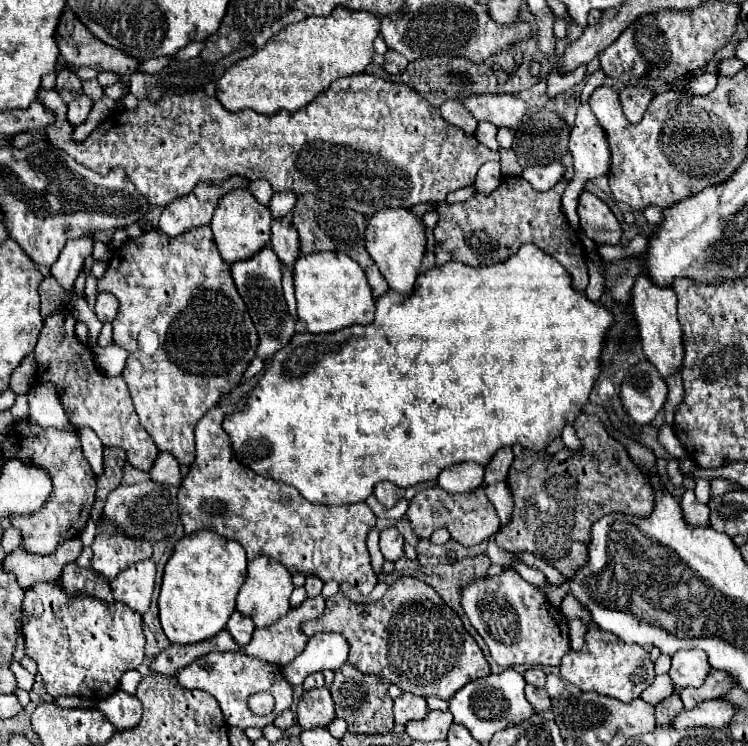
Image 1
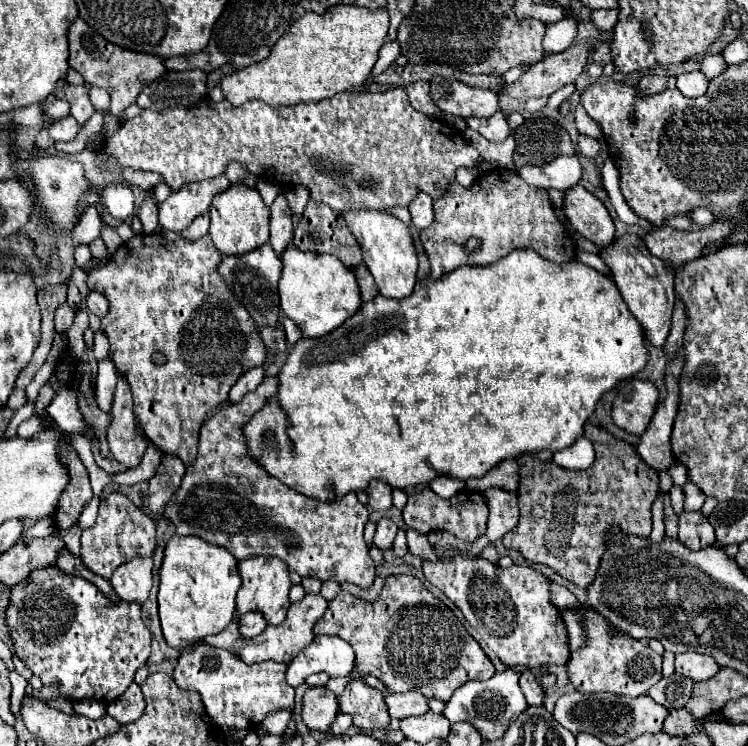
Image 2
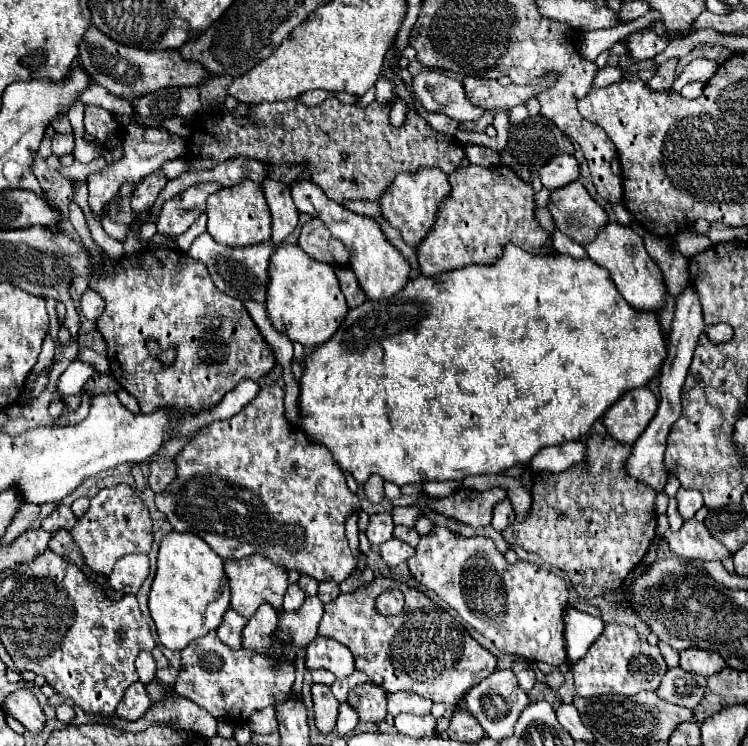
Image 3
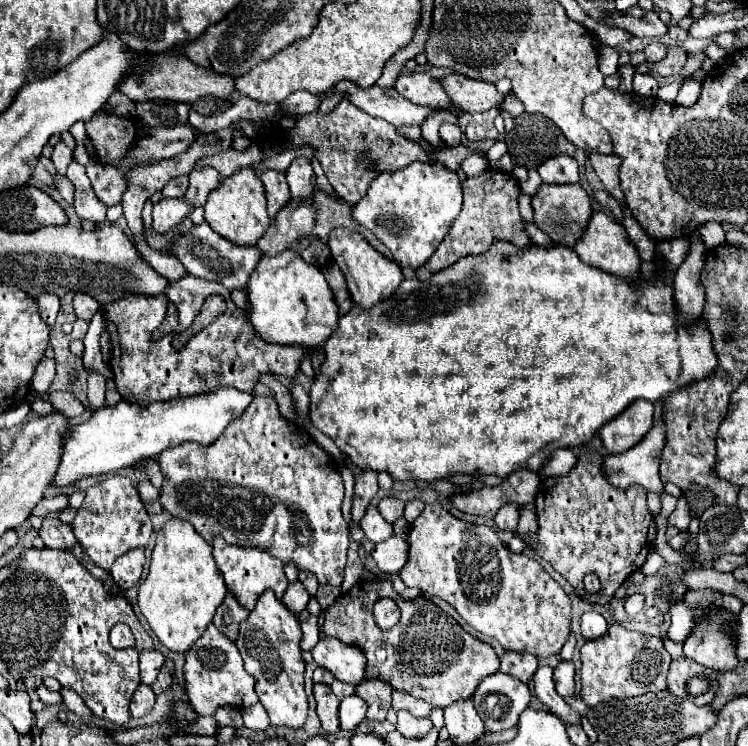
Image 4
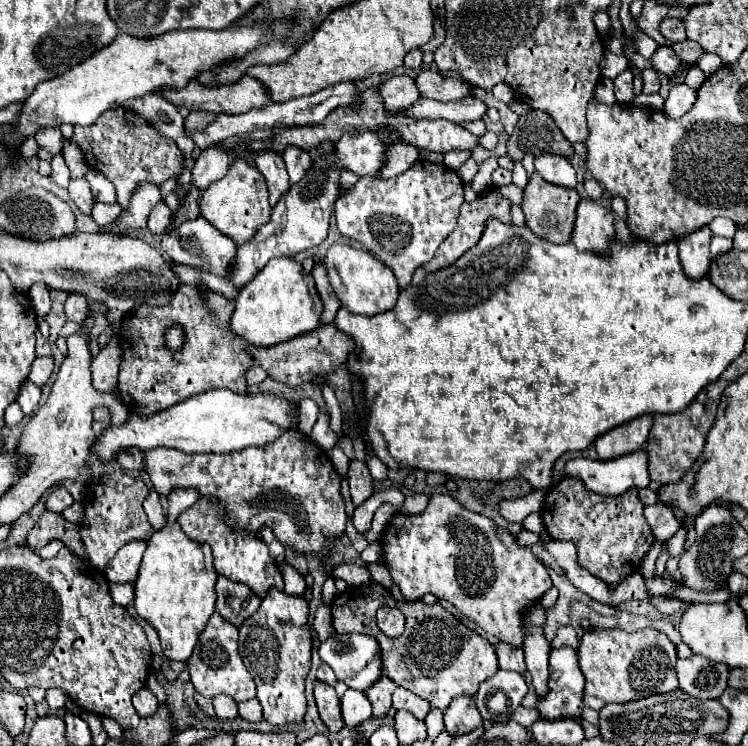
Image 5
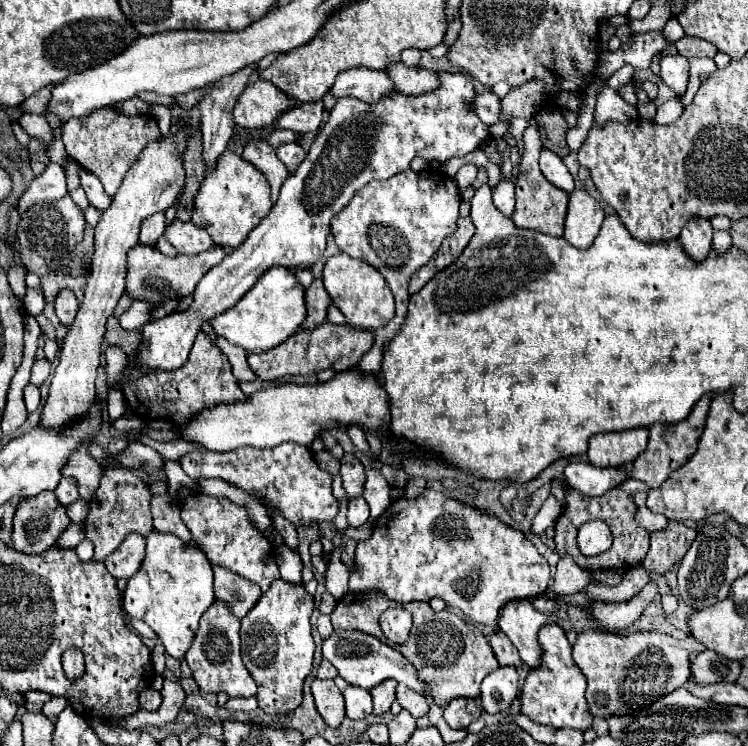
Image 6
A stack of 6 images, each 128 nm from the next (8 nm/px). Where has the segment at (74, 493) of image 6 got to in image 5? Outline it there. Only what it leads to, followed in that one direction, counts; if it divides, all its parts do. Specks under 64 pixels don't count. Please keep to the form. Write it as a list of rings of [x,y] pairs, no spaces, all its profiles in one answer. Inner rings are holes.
[[[56,486],[56,488],[48,494],[48,498],[46,498],[46,510],[60,514],[64,508],[72,506],[72,502],[74,502],[74,500],[72,500],[70,492],[68,492],[64,486]]]

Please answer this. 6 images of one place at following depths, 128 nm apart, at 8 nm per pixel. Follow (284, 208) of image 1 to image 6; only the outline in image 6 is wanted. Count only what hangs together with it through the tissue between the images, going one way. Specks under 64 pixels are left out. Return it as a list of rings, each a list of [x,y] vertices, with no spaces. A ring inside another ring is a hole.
[[[290,142],[290,144],[278,146],[276,154],[286,164],[288,172],[296,172],[296,168],[300,166],[300,162],[306,158],[306,152],[302,150],[302,146],[298,146],[298,142]],[[336,254],[326,260],[324,264],[324,286],[334,300],[334,304],[342,310],[346,316],[346,322],[354,328],[382,328],[386,326],[394,316],[394,296],[390,288],[386,286],[384,276],[376,272],[370,264],[364,264],[364,260],[352,260],[350,256]]]

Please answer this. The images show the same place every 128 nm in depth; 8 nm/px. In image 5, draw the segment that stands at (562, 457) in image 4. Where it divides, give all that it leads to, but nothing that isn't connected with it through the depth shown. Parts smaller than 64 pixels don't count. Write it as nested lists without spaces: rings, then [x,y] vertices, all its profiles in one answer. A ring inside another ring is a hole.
[[[638,450],[616,460],[572,458],[564,466],[566,476],[580,478],[586,488],[602,496],[620,496],[628,486],[648,486],[648,452]]]

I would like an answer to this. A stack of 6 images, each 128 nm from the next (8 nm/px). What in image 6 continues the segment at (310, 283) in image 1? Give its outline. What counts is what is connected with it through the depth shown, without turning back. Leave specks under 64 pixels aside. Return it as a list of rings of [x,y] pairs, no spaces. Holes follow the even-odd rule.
[[[270,268],[260,276],[252,292],[246,292],[228,312],[216,316],[210,326],[216,334],[222,334],[228,342],[242,346],[246,352],[270,350],[290,338],[304,322],[304,292],[304,286],[296,280],[290,268]]]

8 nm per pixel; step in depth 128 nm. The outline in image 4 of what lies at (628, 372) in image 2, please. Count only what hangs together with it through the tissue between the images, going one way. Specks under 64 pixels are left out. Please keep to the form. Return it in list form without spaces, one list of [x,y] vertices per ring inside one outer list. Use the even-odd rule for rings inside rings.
[[[682,236],[680,238],[658,242],[658,244],[656,244],[656,252],[660,252],[660,256],[666,260],[664,264],[666,264],[668,270],[672,270],[672,272],[668,272],[668,274],[658,272],[658,274],[660,274],[658,280],[654,280],[654,282],[646,282],[646,280],[642,280],[642,284],[640,284],[638,288],[630,286],[630,284],[624,282],[622,278],[612,276],[612,274],[608,274],[608,272],[604,272],[604,270],[600,270],[600,268],[586,266],[586,264],[578,258],[578,254],[576,254],[572,248],[568,248],[568,246],[552,246],[552,248],[542,248],[542,246],[534,246],[534,248],[518,248],[518,246],[510,244],[510,242],[494,242],[486,254],[460,258],[460,260],[458,260],[456,264],[452,264],[450,268],[436,272],[428,282],[422,282],[422,280],[418,280],[418,278],[414,278],[414,280],[404,280],[404,282],[398,286],[398,290],[396,290],[390,298],[386,298],[384,302],[378,302],[376,306],[372,306],[372,308],[368,308],[368,310],[364,310],[364,308],[360,308],[360,306],[352,306],[352,310],[340,318],[340,326],[338,326],[336,334],[324,344],[324,362],[322,362],[318,374],[316,374],[314,380],[312,380],[312,390],[310,390],[310,420],[312,420],[314,426],[318,426],[320,432],[328,434],[328,436],[336,442],[336,446],[338,446],[348,458],[352,458],[352,462],[354,462],[360,470],[374,470],[374,472],[382,472],[382,470],[384,470],[384,472],[388,472],[394,480],[400,480],[400,482],[404,482],[404,480],[428,480],[428,482],[434,482],[434,480],[440,480],[440,478],[446,478],[446,476],[452,476],[452,474],[480,474],[480,476],[496,474],[496,476],[506,478],[508,474],[512,474],[512,472],[516,472],[516,470],[520,470],[520,468],[526,468],[526,464],[528,464],[528,470],[538,472],[538,470],[542,468],[542,464],[548,460],[548,456],[552,454],[552,450],[556,450],[556,448],[560,448],[560,446],[562,446],[562,448],[572,448],[572,446],[582,446],[582,444],[590,442],[590,438],[596,434],[596,430],[600,430],[602,424],[606,424],[608,420],[612,420],[614,416],[618,416],[618,414],[620,414],[624,408],[628,408],[634,400],[638,400],[638,398],[646,398],[646,400],[650,400],[650,402],[656,402],[658,398],[664,398],[664,396],[668,396],[670,392],[674,392],[674,390],[678,390],[678,388],[682,388],[682,386],[692,384],[694,380],[702,380],[702,378],[706,378],[710,372],[716,370],[716,352],[714,352],[714,348],[712,348],[712,336],[710,336],[708,328],[704,326],[704,320],[700,320],[700,322],[696,322],[696,324],[692,324],[692,326],[688,326],[688,328],[680,326],[676,320],[672,322],[672,316],[674,316],[674,308],[672,308],[672,306],[674,306],[674,300],[672,300],[672,278],[674,278],[674,272],[678,270],[678,266],[681,265],[687,255],[689,242],[689,236]]]

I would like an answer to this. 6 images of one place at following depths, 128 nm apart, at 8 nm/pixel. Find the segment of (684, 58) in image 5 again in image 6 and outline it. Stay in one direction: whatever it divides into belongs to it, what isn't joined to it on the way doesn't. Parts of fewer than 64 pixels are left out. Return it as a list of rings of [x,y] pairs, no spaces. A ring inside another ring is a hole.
[[[684,36],[676,42],[676,48],[682,56],[686,58],[692,58],[692,56],[698,56],[698,58],[714,58],[716,56],[716,48],[704,40],[698,40],[698,38],[690,38],[690,36]]]

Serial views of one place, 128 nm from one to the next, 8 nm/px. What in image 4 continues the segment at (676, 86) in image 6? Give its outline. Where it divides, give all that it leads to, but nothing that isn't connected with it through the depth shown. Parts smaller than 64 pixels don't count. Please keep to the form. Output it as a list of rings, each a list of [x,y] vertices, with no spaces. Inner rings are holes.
[[[659,42],[648,44],[648,46],[644,48],[644,54],[646,54],[646,62],[660,62],[660,60],[666,56],[666,53],[666,46]]]

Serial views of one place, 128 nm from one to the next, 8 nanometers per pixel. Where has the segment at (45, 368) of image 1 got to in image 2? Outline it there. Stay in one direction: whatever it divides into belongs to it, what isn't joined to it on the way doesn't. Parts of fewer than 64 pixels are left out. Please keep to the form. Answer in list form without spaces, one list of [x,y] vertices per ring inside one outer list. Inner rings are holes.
[[[120,378],[116,384],[110,416],[112,420],[108,426],[108,444],[112,456],[124,466],[138,466],[148,442],[136,430],[134,412],[132,412],[132,394],[124,378]]]

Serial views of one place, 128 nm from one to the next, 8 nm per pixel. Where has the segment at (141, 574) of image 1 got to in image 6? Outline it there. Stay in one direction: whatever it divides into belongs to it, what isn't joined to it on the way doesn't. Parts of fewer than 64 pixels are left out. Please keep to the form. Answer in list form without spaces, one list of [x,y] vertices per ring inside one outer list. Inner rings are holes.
[[[130,534],[122,544],[120,548],[116,548],[116,552],[112,552],[108,558],[106,558],[106,570],[116,578],[132,578],[142,560],[144,560],[144,546],[146,546],[146,540],[144,536],[140,534]]]

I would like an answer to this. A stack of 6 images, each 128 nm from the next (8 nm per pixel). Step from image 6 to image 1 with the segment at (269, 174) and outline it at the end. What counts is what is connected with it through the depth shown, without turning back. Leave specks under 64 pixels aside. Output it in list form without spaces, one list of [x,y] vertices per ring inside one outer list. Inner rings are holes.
[[[272,220],[272,240],[270,240],[274,252],[282,260],[282,264],[292,266],[300,256],[300,236],[292,222],[288,220]]]

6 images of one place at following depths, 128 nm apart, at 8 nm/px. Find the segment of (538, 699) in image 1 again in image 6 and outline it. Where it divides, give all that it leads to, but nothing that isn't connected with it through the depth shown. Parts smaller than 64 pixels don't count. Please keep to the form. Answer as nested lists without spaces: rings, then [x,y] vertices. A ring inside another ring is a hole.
[[[494,632],[490,636],[490,646],[494,648],[494,654],[496,654],[500,666],[518,666],[520,664],[520,656],[516,652],[516,646],[502,632]]]

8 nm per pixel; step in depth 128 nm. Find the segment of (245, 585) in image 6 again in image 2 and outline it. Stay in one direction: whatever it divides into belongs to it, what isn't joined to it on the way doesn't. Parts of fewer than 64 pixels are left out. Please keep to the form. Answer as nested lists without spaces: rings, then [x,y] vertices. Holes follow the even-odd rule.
[[[306,594],[304,600],[300,600],[300,602],[290,606],[284,624],[269,626],[264,632],[254,638],[242,638],[240,632],[238,632],[238,622],[232,620],[222,632],[214,634],[212,638],[204,638],[202,642],[210,644],[210,646],[216,646],[216,648],[230,650],[232,654],[240,656],[246,664],[256,664],[256,662],[264,662],[264,660],[274,660],[274,662],[288,664],[290,660],[294,660],[294,656],[302,648],[306,648],[312,642],[312,638],[314,638],[312,626],[324,614],[324,610],[326,610],[326,600],[324,600],[322,594]]]

